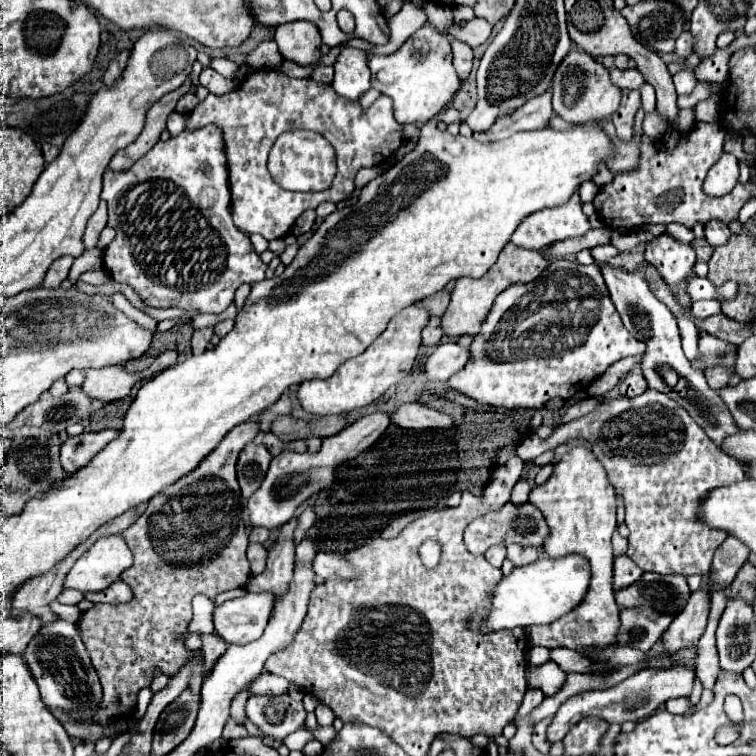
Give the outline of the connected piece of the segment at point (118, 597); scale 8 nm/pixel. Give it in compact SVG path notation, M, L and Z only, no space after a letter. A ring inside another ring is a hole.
M124 580L114 582L112 586L108 586L102 592L86 594L86 600L94 602L94 604L128 604L132 598L134 598L134 594Z

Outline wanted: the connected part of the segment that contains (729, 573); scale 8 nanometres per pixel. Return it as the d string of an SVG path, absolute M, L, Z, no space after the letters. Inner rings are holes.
M726 538L718 546L718 550L714 554L712 570L714 570L714 580L716 580L716 584L720 588L728 588L730 586L730 582L736 576L736 572L746 562L748 554L750 554L750 550L746 546L742 546L742 542L736 540L736 538Z

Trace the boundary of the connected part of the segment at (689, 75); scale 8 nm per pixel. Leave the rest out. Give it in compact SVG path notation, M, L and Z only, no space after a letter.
M696 54L688 56L684 62L682 62L682 70L674 74L674 86L676 86L676 92L678 96L690 96L694 86L696 86L696 76L694 76L694 68L700 64L700 60L696 58Z

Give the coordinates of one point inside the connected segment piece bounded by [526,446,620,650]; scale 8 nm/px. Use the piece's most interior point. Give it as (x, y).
(578, 503)

